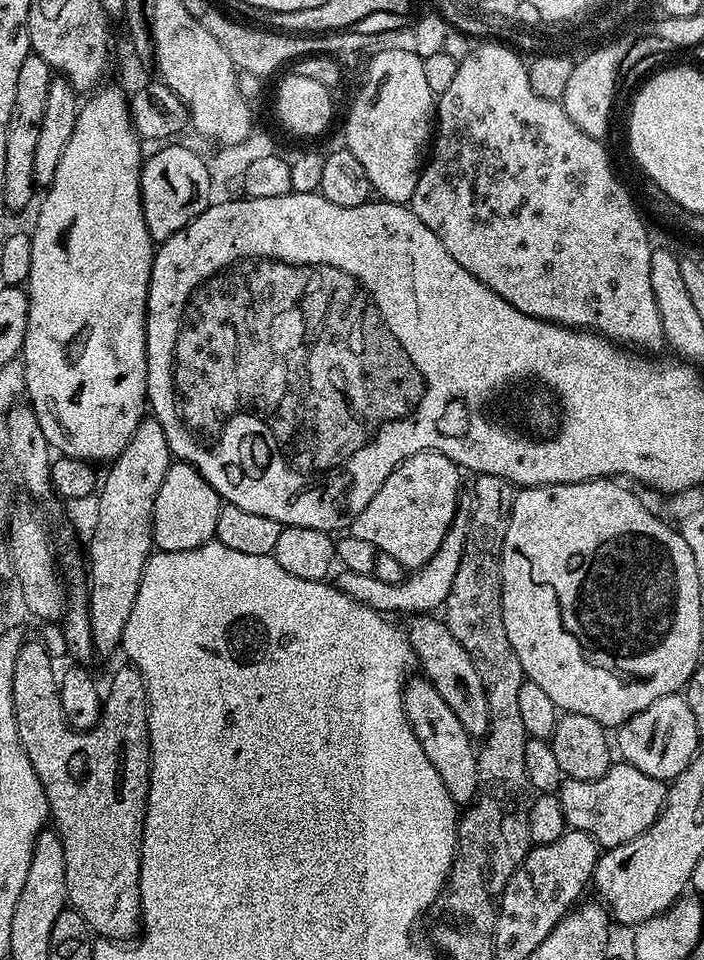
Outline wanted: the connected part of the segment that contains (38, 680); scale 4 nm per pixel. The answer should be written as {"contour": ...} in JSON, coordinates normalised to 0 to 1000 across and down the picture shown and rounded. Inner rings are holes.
{"contour":[[[40,665],[30,673],[21,691],[20,717],[45,717],[45,750],[51,750],[51,777],[37,777],[37,785],[43,785],[48,806],[54,806],[60,823],[65,823],[71,854],[88,873],[88,885],[94,890],[97,942],[124,960],[138,976],[182,981],[202,967],[199,878],[205,872],[205,850],[210,847],[210,809],[216,799],[216,782],[210,776],[207,715],[197,698],[178,694],[170,704],[161,706],[159,718],[146,726],[142,751],[125,763],[108,763],[91,750],[82,700],[74,697],[74,689],[75,684],[55,666]],[[91,761],[94,765],[88,771],[74,767],[74,763]]]}

